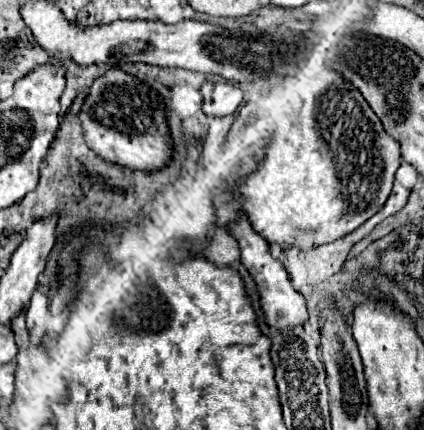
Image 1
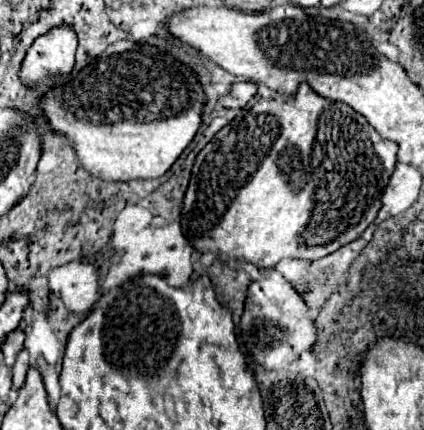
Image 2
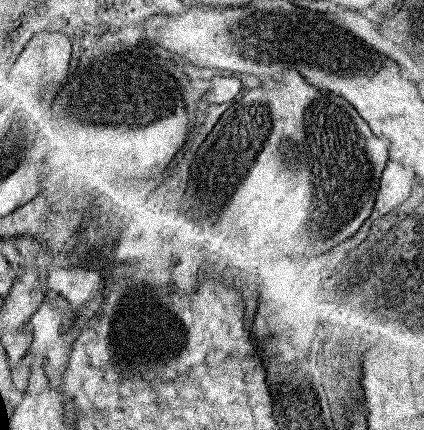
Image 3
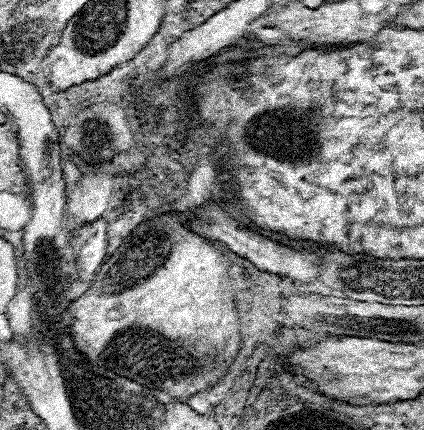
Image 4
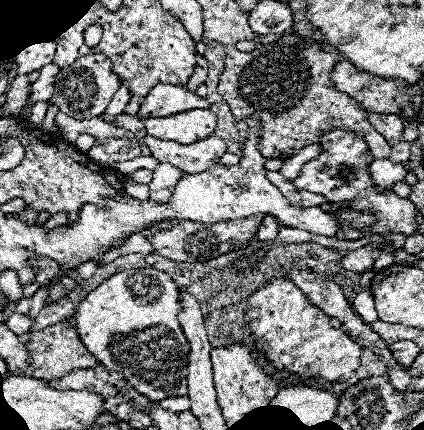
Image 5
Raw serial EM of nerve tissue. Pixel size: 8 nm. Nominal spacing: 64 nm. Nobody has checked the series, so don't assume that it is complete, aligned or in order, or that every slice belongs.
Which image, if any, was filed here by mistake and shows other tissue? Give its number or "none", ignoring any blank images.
5

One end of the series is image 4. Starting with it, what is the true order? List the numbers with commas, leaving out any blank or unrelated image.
4, 1, 3, 2

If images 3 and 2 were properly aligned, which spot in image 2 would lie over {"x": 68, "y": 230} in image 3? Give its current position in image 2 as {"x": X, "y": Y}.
{"x": 64, "y": 226}

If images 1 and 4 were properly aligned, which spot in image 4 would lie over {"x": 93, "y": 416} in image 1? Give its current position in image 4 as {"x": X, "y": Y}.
{"x": 404, "y": 68}

